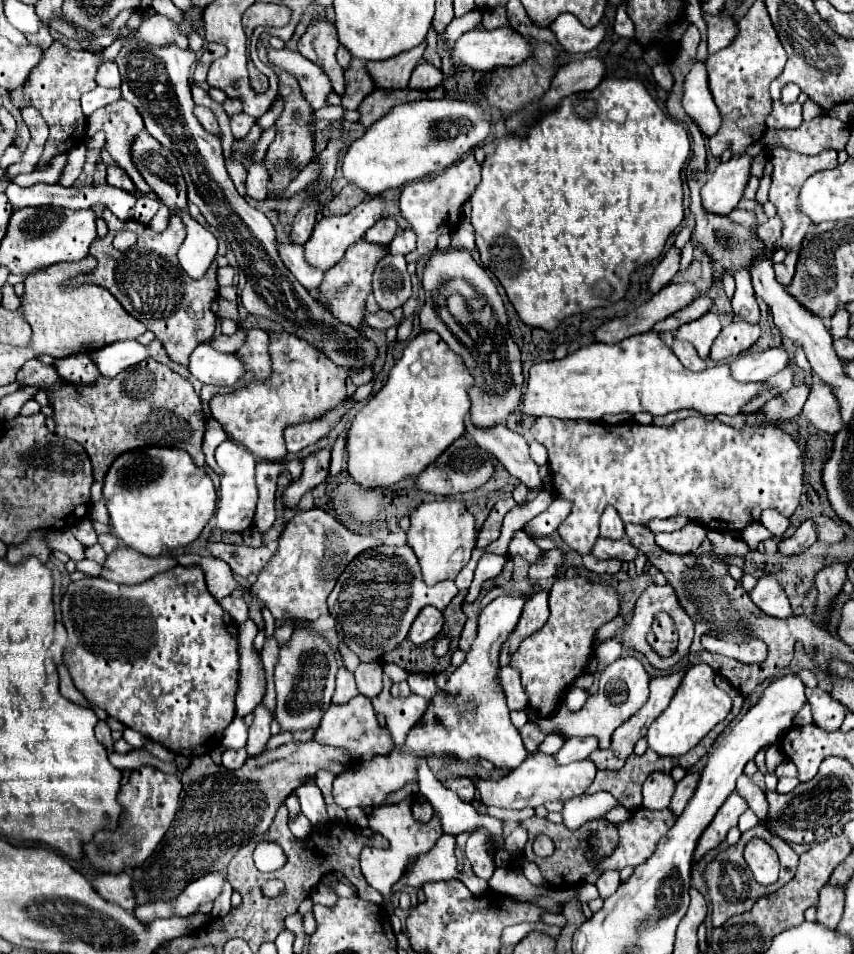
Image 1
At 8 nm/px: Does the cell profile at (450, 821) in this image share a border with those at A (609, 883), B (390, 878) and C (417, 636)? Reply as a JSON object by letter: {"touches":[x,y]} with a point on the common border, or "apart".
{"A":"apart","B":{"touches":[441,823]},"C":"apart"}

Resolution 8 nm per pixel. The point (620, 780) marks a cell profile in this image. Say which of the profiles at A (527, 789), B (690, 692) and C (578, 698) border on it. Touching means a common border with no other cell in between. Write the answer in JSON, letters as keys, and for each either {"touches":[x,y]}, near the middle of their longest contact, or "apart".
{"A":{"touches":[592,781]},"B":{"touches":[706,733]},"C":"apart"}

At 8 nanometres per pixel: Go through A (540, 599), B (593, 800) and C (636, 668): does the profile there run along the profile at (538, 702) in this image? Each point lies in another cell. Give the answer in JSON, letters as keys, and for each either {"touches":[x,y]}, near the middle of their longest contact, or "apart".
{"A":{"touches":[536,631]},"B":"apart","C":{"touches":[543,714]}}

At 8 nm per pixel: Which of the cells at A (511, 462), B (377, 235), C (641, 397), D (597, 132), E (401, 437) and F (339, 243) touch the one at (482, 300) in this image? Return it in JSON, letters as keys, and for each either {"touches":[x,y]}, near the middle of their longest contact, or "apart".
{"A":{"touches":[483,426]},"B":"apart","C":{"touches":[520,402]},"D":{"touches":[487,271]},"E":{"touches":[462,362]},"F":"apart"}

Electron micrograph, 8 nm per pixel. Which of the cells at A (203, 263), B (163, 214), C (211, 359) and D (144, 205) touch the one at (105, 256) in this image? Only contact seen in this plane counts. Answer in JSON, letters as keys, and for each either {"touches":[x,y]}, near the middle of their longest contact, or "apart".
{"A":{"touches":[180,247]},"B":{"touches":[163,230]},"C":{"touches":[192,351]},"D":{"touches":[141,222]}}

